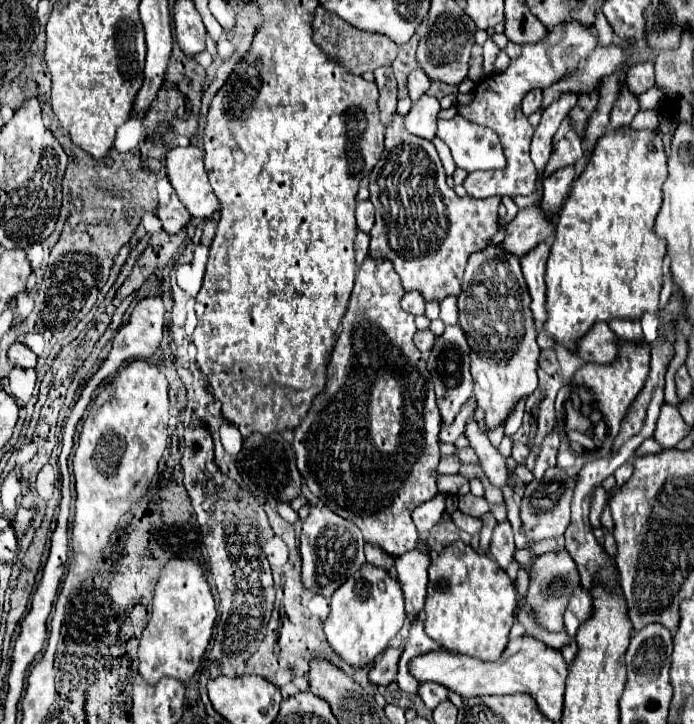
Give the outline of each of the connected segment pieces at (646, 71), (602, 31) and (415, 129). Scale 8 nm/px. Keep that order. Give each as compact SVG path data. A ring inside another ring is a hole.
M652 61L634 65L634 67L630 67L628 73L626 73L626 85L628 85L630 91L636 93L636 95L648 91L654 83L656 83L656 81L654 81L654 63L652 63Z
M599 12L596 16L596 21L594 26L599 31L599 44L608 46L612 43L620 43L621 40L614 35L612 31L612 27L610 27L609 23L607 22L606 17L602 12Z
M422 95L412 109L408 111L408 115L404 117L406 129L422 139L432 141L436 137L436 115L440 111L440 103L436 97L430 95Z

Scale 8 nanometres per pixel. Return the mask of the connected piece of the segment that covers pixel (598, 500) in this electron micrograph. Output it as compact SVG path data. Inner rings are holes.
M596 487L594 489L594 495L590 497L590 521L594 527L600 527L600 513L606 505L606 491L602 487Z

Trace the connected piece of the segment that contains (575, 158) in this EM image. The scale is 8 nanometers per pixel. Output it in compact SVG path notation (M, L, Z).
M564 119L564 123L558 129L558 133L554 135L554 141L552 141L552 157L548 161L548 169L544 169L542 181L546 177L550 177L552 173L556 173L556 169L564 169L564 165L576 165L582 157L584 157L582 141L576 135L576 131L572 129L570 121Z

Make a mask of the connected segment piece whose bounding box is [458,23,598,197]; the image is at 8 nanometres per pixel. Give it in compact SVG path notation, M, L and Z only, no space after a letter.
M566 23L554 27L548 37L536 45L524 45L522 55L510 61L510 67L504 73L496 73L494 77L486 75L474 89L474 99L468 105L458 105L458 115L482 125L490 127L498 133L500 143L506 153L506 167L500 171L488 173L468 173L464 179L464 189L472 197L514 197L514 195L530 195L536 189L536 169L530 159L530 139L532 139L532 125L520 113L522 97L530 89L544 89L568 73L574 73L582 61L588 59L592 49L596 47L596 37L580 23Z

